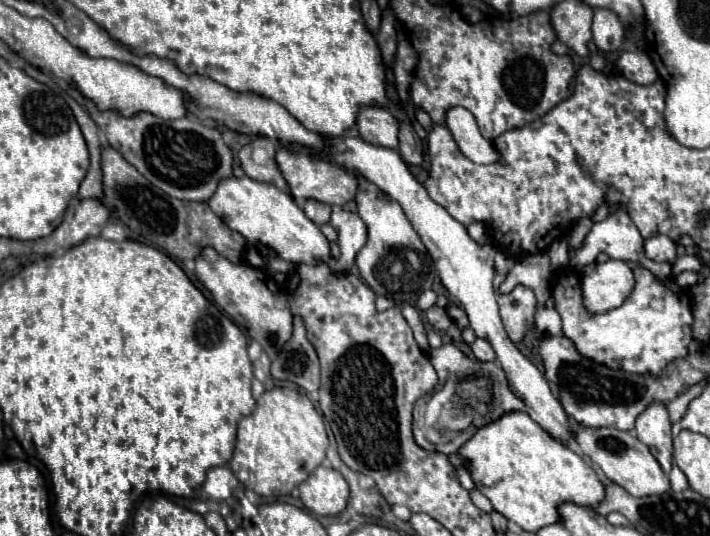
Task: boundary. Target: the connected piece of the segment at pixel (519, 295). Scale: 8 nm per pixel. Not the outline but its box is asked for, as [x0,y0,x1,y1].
[498,286,536,344]

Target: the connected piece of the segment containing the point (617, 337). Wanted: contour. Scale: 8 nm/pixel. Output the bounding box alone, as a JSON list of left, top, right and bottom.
[552,266,694,374]

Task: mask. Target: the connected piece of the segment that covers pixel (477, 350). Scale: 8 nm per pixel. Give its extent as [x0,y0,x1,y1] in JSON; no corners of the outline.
[470,338,496,362]

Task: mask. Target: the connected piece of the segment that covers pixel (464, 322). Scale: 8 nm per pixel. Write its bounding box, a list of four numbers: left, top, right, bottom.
[448,304,468,330]

